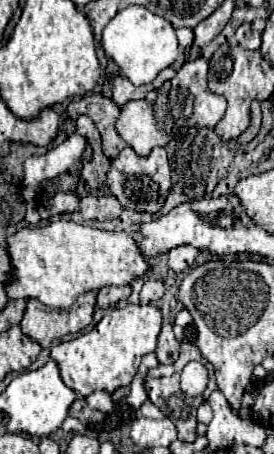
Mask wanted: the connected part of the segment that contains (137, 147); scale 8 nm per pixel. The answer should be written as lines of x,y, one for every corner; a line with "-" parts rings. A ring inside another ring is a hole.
198,57
196,61
186,61
180,69
182,77
164,83
160,89
150,91
144,99
130,101
122,107
116,121
116,131
120,137
140,155
146,157
156,145
168,145
172,139
172,129
178,127
208,127
212,129
226,111
226,99
208,91
208,61

